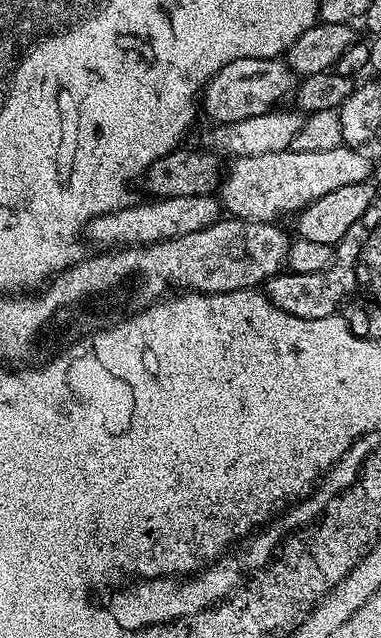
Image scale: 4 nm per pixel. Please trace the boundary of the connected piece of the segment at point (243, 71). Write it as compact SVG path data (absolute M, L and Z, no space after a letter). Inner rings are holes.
M269 56L237 58L224 64L201 94L201 108L215 124L232 124L257 114L265 114L274 109L283 99L290 97L297 87L295 71L282 59Z

